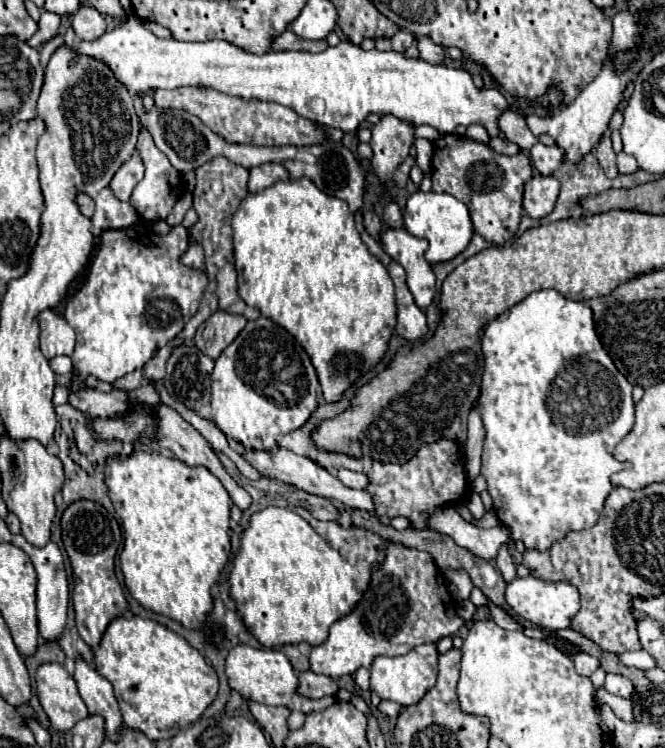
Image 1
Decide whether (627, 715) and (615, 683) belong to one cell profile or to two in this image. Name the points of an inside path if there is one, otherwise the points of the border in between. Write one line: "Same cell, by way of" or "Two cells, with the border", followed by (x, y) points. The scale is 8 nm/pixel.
Two cells, with the border (604, 687), (605, 690), (607, 692), (610, 692), (611, 694), (631, 699)

